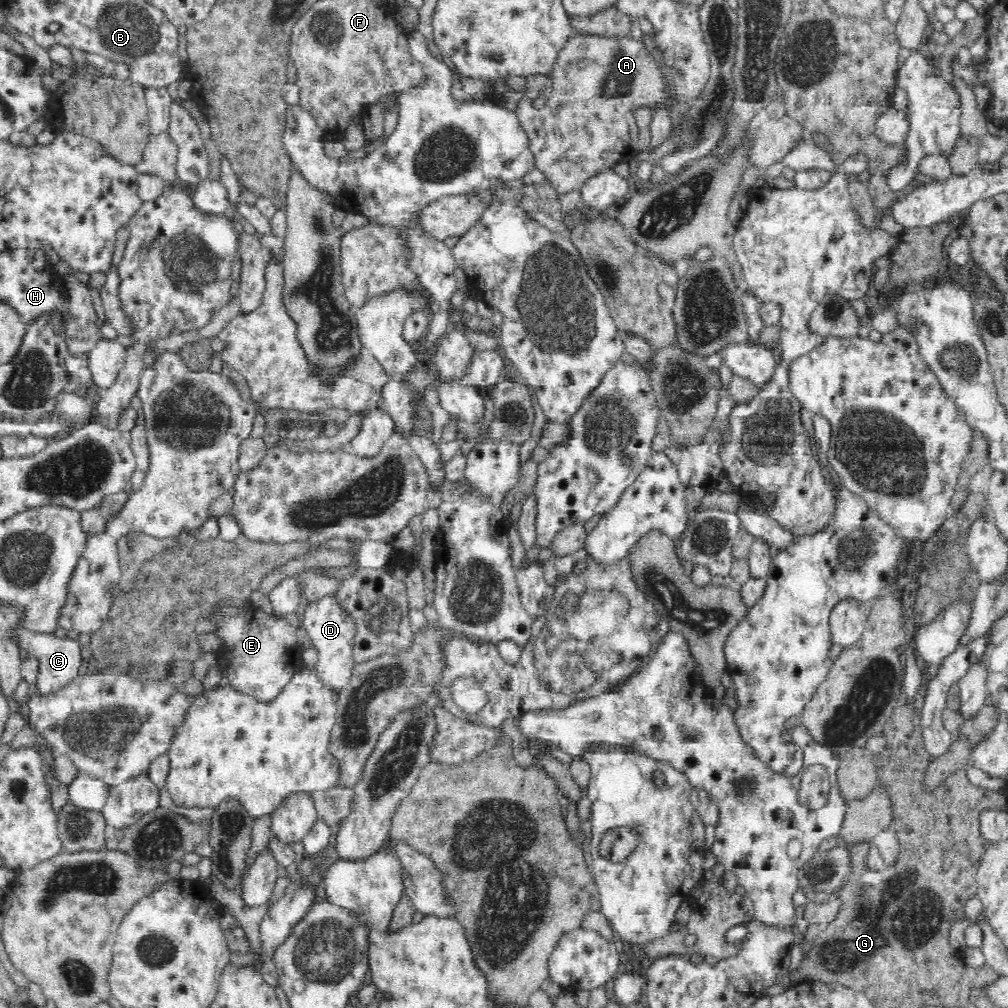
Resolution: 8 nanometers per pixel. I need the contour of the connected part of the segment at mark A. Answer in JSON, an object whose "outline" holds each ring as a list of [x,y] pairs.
{"outline":[[[573,32],[570,35],[568,43],[562,48],[562,51],[559,53],[558,59],[556,60],[553,67],[553,74],[549,79],[550,84],[550,92],[548,93],[548,100],[544,102],[544,106],[542,108],[534,108],[532,102],[529,98],[524,95],[522,100],[520,100],[518,104],[518,109],[515,114],[520,122],[520,127],[525,130],[528,146],[531,152],[531,155],[534,157],[535,166],[534,168],[538,168],[542,174],[544,174],[544,178],[551,183],[551,186],[559,193],[559,195],[572,193],[575,191],[580,191],[582,186],[590,179],[593,178],[596,174],[602,172],[602,170],[612,169],[616,162],[622,162],[623,160],[630,159],[635,156],[636,152],[639,151],[638,144],[638,124],[636,118],[636,112],[641,109],[648,109],[648,111],[654,111],[660,109],[666,110],[668,109],[668,113],[670,113],[670,121],[671,128],[675,128],[678,130],[683,123],[688,123],[691,118],[690,106],[694,104],[694,101],[690,103],[686,103],[686,99],[678,98],[674,91],[671,91],[669,88],[670,79],[666,78],[665,71],[665,60],[663,58],[656,58],[654,54],[660,54],[658,50],[652,52],[650,48],[646,48],[646,44],[644,42],[640,42],[640,40],[636,40],[636,38],[632,38],[632,35],[597,35],[594,33],[580,33]]]}

